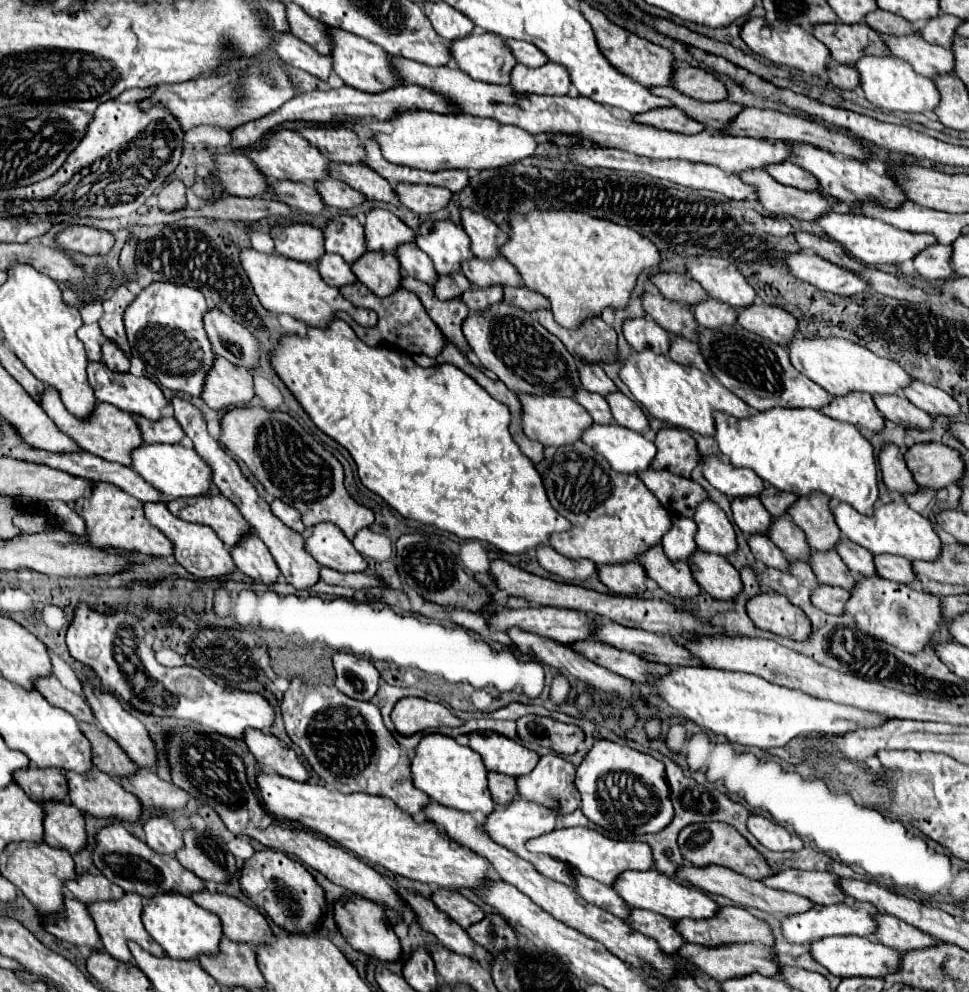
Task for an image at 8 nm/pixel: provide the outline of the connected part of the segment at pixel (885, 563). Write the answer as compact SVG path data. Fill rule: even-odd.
M874 555L874 563L876 563L876 575L896 581L896 583L912 583L916 581L916 575L912 571L912 563L904 557L898 555Z

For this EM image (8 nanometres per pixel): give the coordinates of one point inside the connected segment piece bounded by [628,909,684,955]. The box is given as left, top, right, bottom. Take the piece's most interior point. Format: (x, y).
(654, 925)

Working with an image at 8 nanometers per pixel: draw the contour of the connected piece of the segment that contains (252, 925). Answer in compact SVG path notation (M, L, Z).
M208 887L204 891L196 891L192 895L194 903L200 907L216 913L222 921L222 931L230 941L236 943L248 943L248 945L258 945L258 943L272 943L274 935L272 929L266 921L266 917L256 909L246 903L242 903L236 897L230 897L220 891L210 891Z

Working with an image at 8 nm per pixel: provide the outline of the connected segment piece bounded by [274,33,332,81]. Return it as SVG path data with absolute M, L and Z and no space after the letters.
M276 33L274 41L276 41L274 51L280 55L280 59L284 63L288 63L296 69L302 69L322 81L328 81L328 77L332 73L330 55L320 55L308 43L296 39L292 33Z

